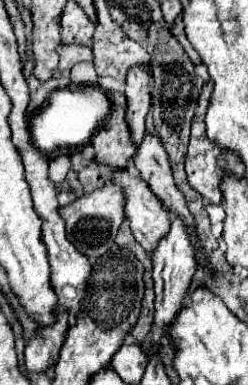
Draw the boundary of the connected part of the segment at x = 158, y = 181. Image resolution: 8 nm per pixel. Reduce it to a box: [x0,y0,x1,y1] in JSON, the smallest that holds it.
[135,134,195,234]

